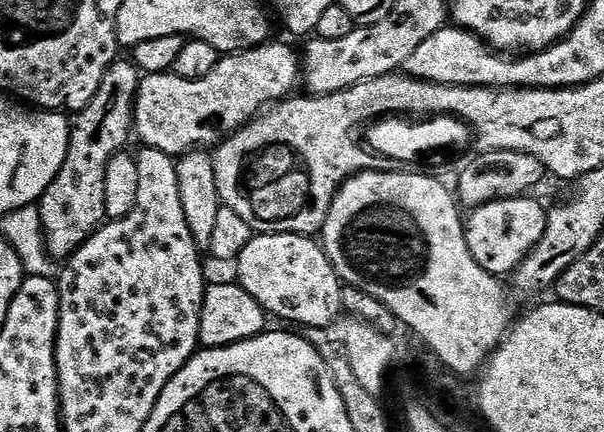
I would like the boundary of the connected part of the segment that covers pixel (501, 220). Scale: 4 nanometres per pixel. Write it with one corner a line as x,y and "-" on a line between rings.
534,196
521,198
501,198
483,206
475,206
465,219
468,252
489,274
510,276
532,252
532,248
544,236
547,207
541,206

